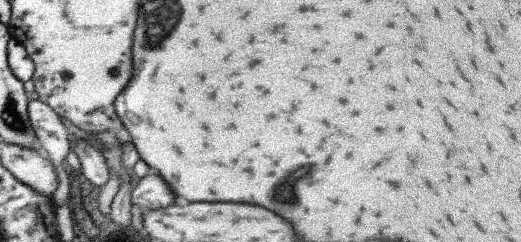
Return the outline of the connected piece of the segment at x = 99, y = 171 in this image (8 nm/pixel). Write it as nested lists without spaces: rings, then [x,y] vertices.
[[[77,139],[74,152],[81,163],[79,171],[81,177],[90,184],[102,188],[109,181],[109,171],[107,161],[101,155],[101,151],[97,147],[85,143],[85,139]]]

